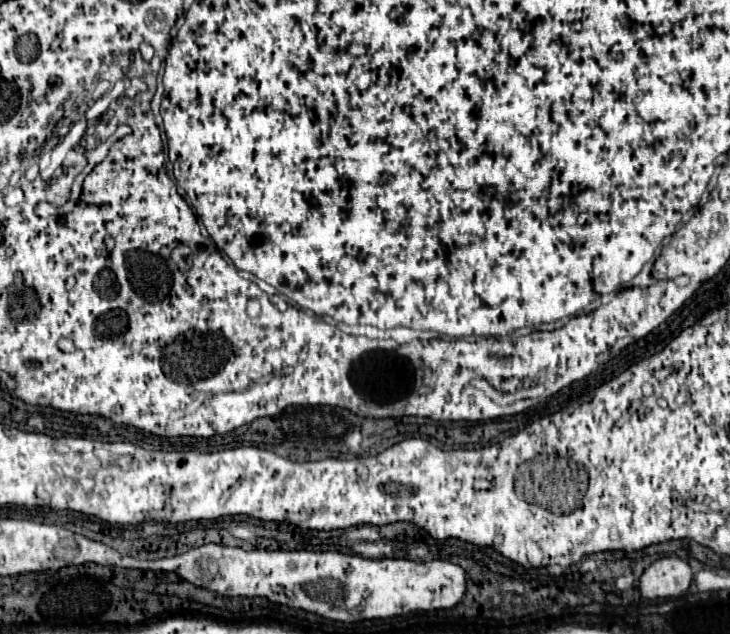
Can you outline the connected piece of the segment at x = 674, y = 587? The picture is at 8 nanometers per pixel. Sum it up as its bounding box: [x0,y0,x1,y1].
[640,557,692,599]

